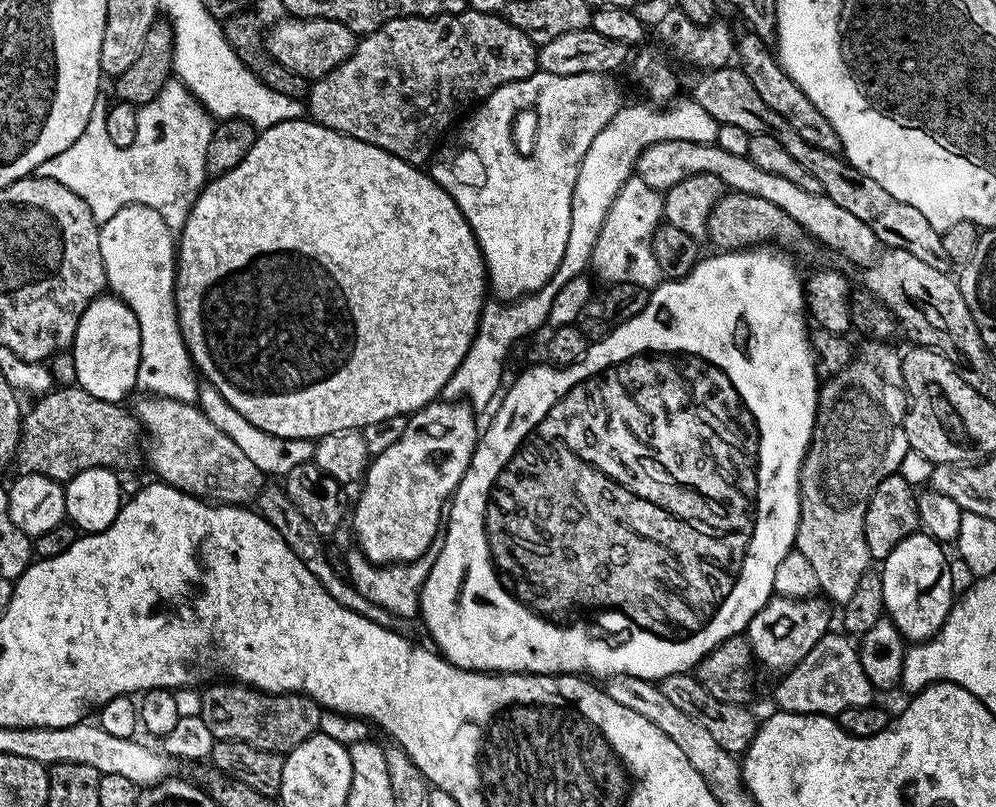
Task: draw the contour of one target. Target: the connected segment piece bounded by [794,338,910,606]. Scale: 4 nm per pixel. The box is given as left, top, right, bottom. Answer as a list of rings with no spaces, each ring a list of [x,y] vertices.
[[[868,338],[863,342],[865,344],[861,348],[859,345],[851,362],[837,376],[827,377],[819,385],[812,444],[804,456],[804,465],[800,471],[800,517],[794,548],[810,562],[818,578],[820,592],[836,606],[850,602],[854,589],[858,587],[858,578],[862,578],[862,574],[870,568],[864,537],[866,506],[878,482],[887,476],[897,475],[901,471],[900,463],[910,456],[903,426],[906,393],[901,353],[896,353],[891,348],[893,345],[883,340]]]

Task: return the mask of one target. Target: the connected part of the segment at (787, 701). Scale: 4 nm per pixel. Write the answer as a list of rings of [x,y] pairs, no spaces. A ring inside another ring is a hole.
[[[839,635],[822,637],[818,646],[814,646],[814,650],[810,650],[802,662],[798,662],[777,679],[780,681],[776,684],[775,707],[779,711],[836,718],[842,710],[873,703],[874,689],[866,678],[866,670],[862,670],[857,645],[847,635]]]

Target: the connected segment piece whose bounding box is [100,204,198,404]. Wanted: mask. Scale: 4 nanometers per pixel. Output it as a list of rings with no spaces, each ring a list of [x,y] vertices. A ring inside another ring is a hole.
[[[131,204],[130,206],[126,206],[122,210],[118,210],[118,214],[114,214],[114,218],[110,218],[106,221],[105,224],[100,225],[100,249],[102,250],[102,262],[104,263],[104,269],[106,270],[106,278],[108,279],[107,287],[111,289],[115,295],[119,296],[120,299],[126,302],[126,306],[130,306],[130,310],[134,310],[134,318],[138,318],[138,330],[140,331],[140,361],[138,362],[138,378],[136,379],[137,385],[145,393],[161,396],[162,398],[174,398],[175,400],[181,400],[182,402],[186,402],[187,404],[196,404],[198,400],[198,383],[196,384],[196,380],[198,381],[197,371],[194,369],[194,365],[192,362],[192,356],[188,353],[187,346],[184,345],[184,339],[182,338],[182,334],[180,333],[180,319],[176,317],[176,254],[178,251],[177,241],[174,239],[174,232],[172,236],[172,228],[167,224],[165,213],[159,212],[158,210],[154,210],[150,206],[142,206],[141,204]]]

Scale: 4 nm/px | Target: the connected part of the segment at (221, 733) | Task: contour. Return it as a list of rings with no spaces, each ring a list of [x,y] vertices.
[[[212,682],[200,696],[199,716],[210,726],[210,734],[217,740],[237,740],[258,746],[267,752],[287,754],[306,738],[321,731],[322,709],[309,696],[290,692],[259,692],[239,682]]]

